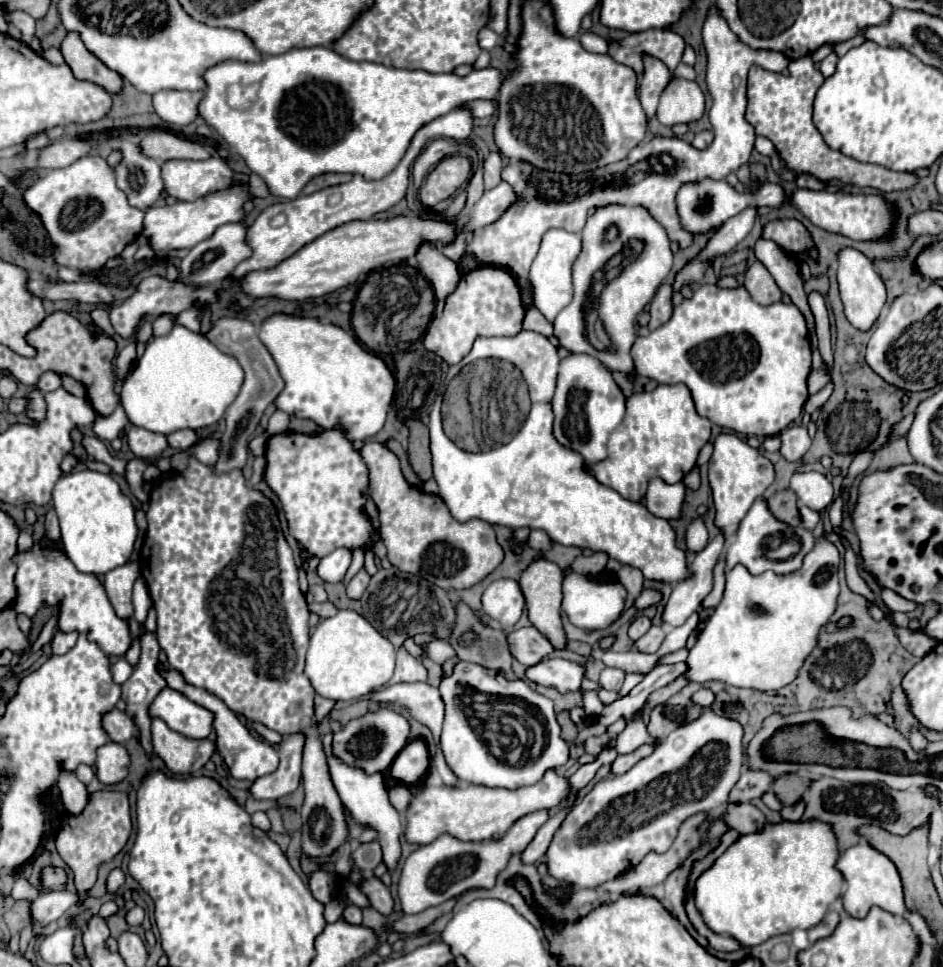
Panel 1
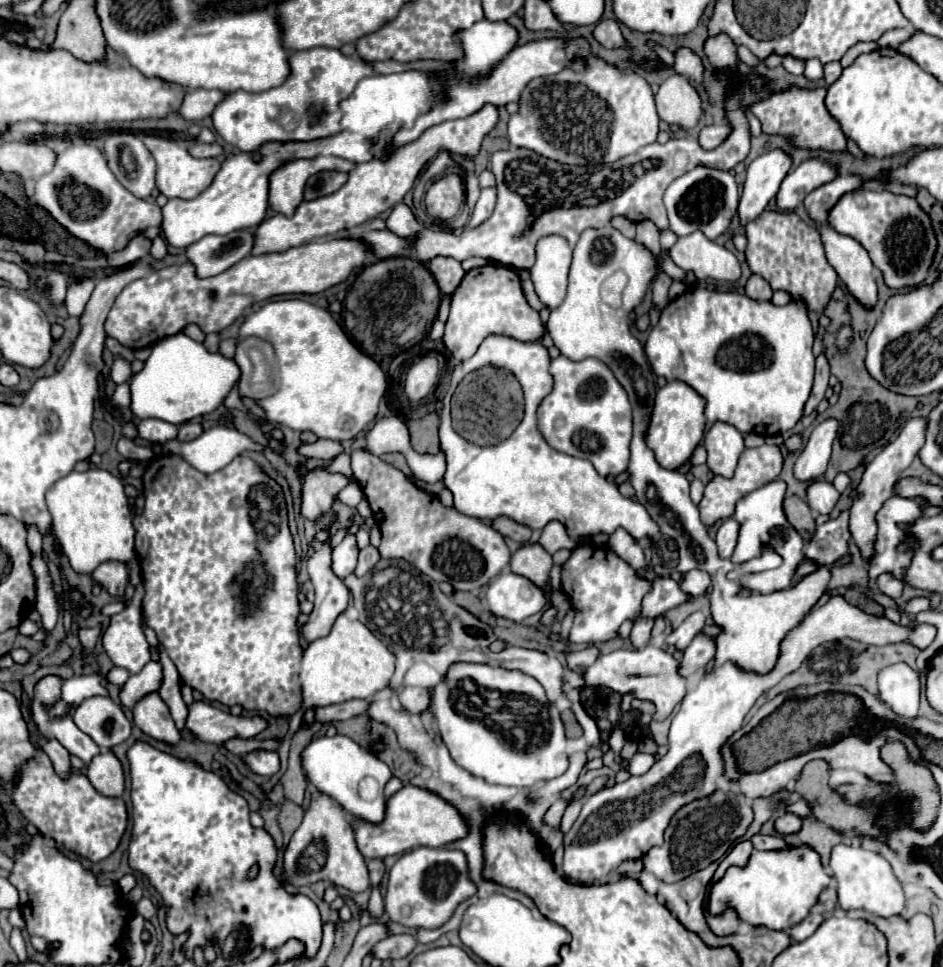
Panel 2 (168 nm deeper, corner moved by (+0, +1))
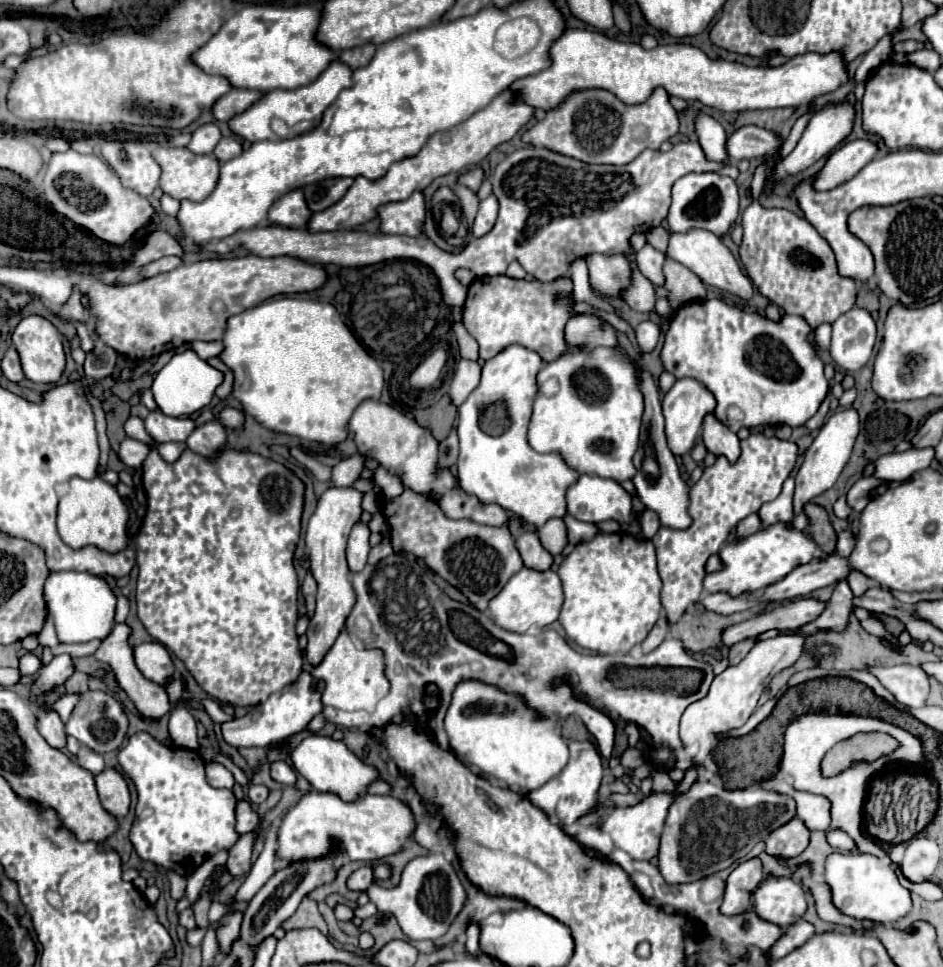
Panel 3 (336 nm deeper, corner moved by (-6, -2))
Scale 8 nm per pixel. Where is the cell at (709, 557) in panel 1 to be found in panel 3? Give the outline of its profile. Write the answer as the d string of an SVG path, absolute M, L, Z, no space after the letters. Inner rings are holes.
M753 513L749 517L745 517L743 521L739 521L737 529L735 529L735 539L745 539L747 535L753 535L755 531L761 529L761 521L759 521L759 515Z

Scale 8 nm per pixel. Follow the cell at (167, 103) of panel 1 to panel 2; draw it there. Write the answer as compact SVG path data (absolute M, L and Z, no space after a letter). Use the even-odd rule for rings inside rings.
M197 88L193 92L187 92L181 108L179 108L179 114L185 118L185 120L203 120L207 116L213 114L215 106L219 102L225 100L225 92L221 90L203 90L203 88Z

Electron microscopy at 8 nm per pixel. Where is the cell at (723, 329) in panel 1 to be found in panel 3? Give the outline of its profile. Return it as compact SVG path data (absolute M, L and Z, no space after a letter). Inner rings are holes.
M721 299L691 301L681 305L669 321L661 349L661 363L665 371L673 373L677 379L691 377L703 383L717 399L715 417L731 431L765 425L799 427L815 415L829 391L829 381L823 375L823 361L817 357L809 333L811 327L805 319L799 319L799 315L783 315L779 321L771 321L759 313L747 313L735 305L727 305ZM781 345L789 353L789 359L781 359Z

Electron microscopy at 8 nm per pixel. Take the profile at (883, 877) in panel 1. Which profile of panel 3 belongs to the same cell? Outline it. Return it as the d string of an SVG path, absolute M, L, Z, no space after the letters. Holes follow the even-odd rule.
M835 851L825 863L825 881L833 893L833 905L855 919L871 919L877 923L895 923L911 911L911 893L901 887L893 867L883 865L879 857L867 853Z

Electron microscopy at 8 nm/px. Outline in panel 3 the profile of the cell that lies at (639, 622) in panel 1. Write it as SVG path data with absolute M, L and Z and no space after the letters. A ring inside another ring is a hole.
M661 617L661 619L655 623L655 627L649 631L649 635L645 637L645 641L641 643L643 653L653 651L653 649L655 649L655 647L665 639L665 633L667 633L667 619Z

